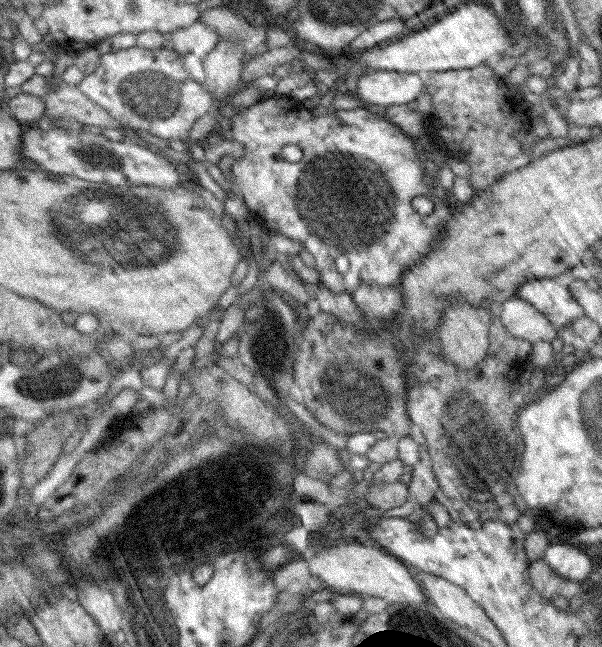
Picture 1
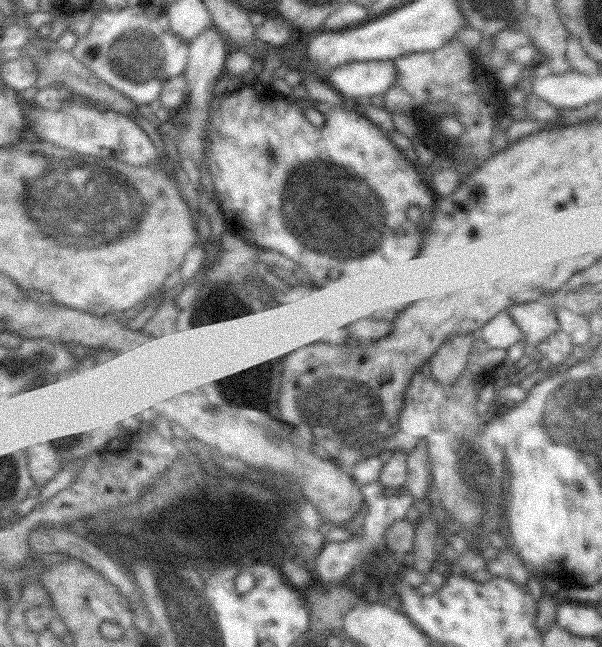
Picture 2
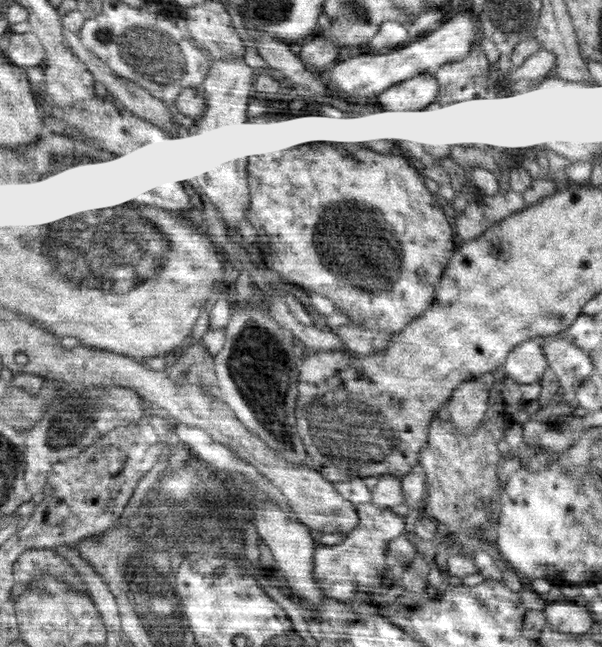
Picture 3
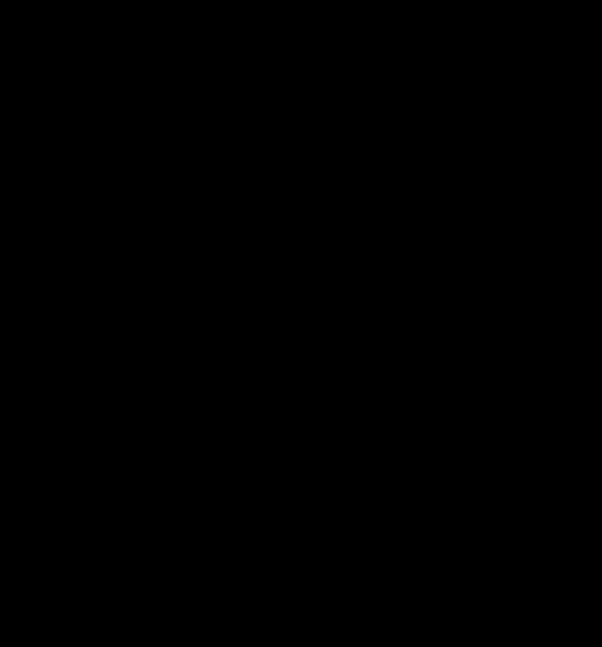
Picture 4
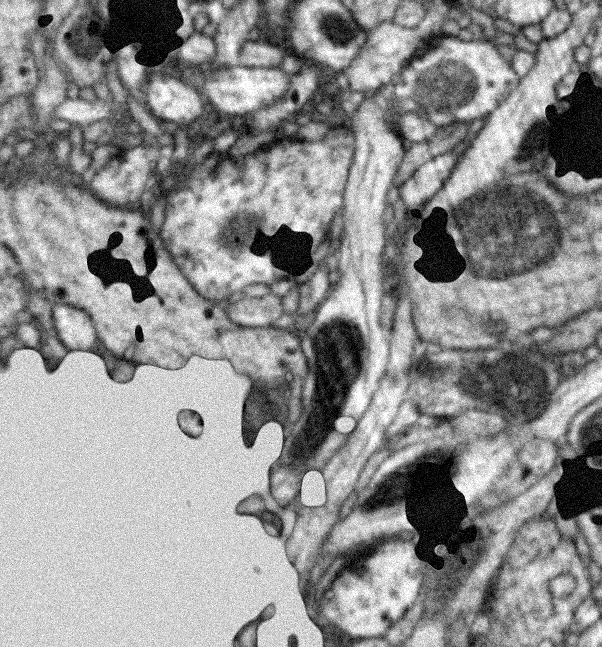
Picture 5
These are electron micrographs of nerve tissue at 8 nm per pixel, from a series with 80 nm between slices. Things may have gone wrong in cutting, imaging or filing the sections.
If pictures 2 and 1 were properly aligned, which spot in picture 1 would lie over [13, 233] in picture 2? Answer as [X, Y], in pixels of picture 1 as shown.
[40, 261]

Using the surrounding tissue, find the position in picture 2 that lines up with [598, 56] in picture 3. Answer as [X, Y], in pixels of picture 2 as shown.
[588, 51]

